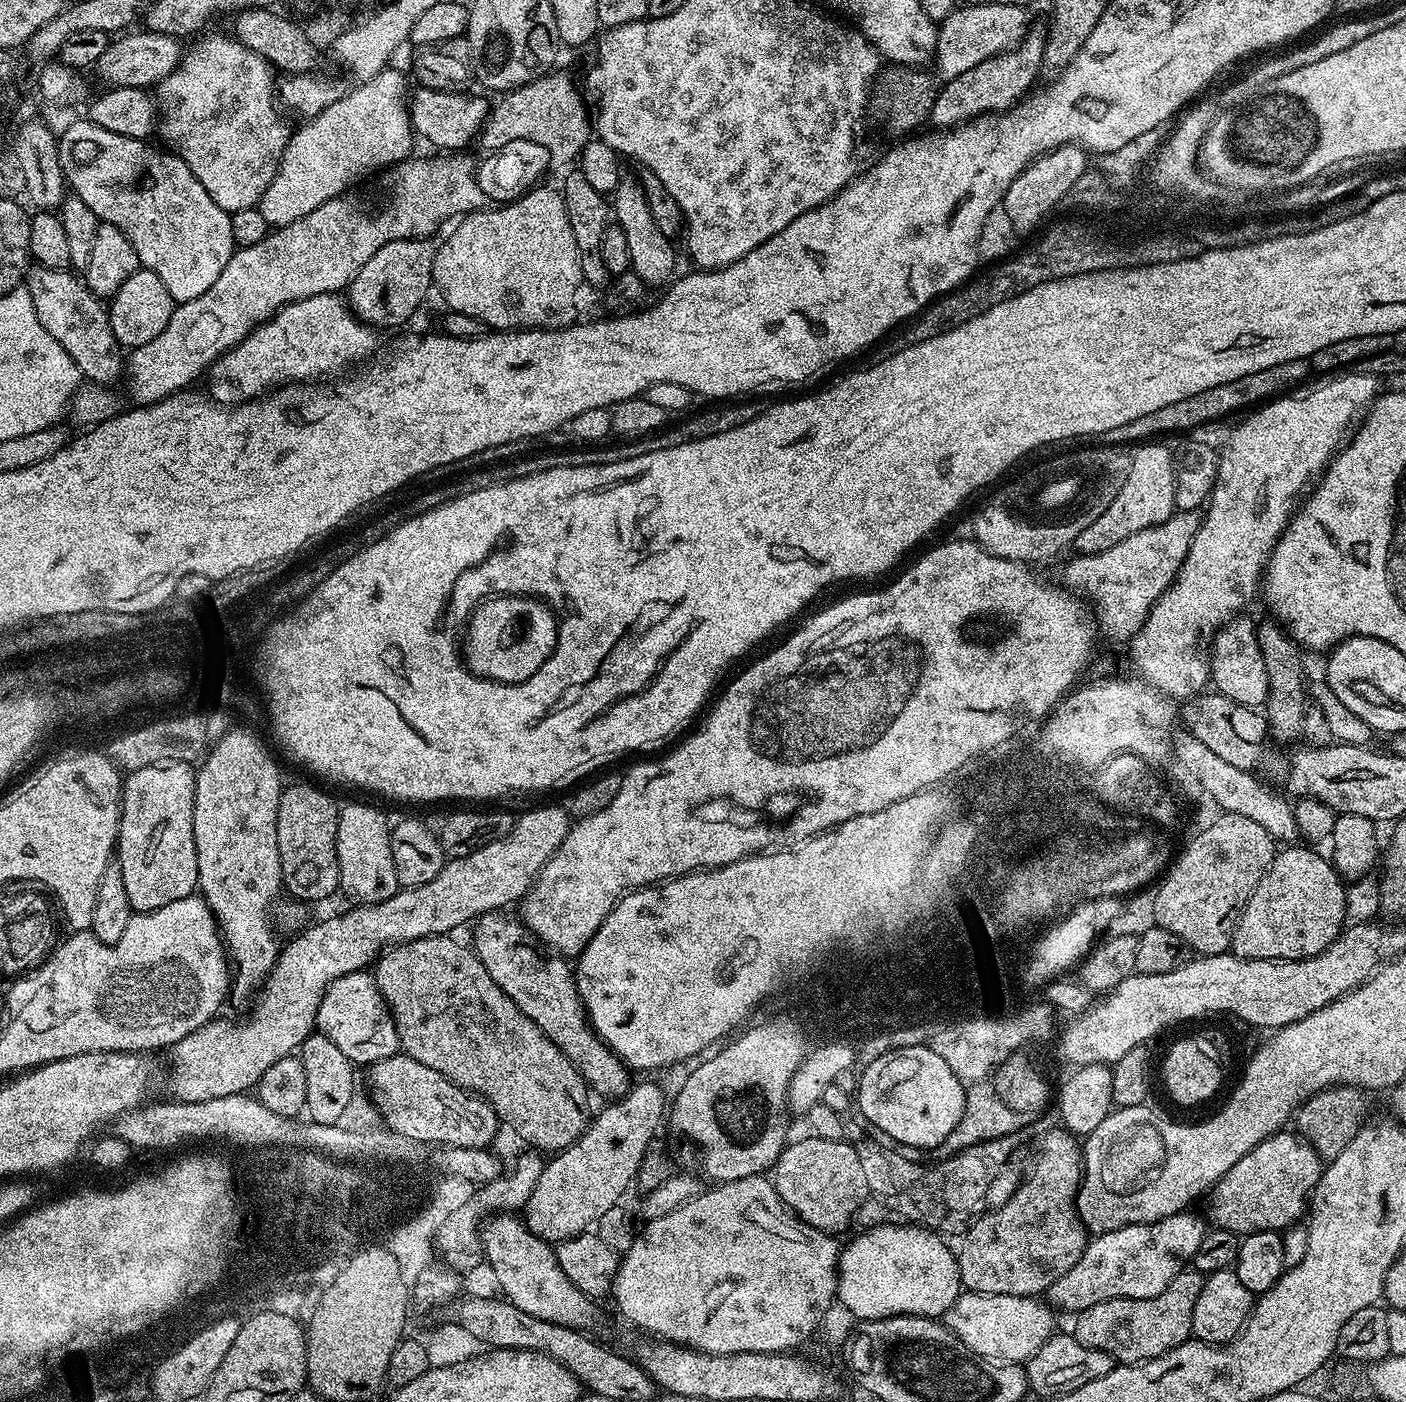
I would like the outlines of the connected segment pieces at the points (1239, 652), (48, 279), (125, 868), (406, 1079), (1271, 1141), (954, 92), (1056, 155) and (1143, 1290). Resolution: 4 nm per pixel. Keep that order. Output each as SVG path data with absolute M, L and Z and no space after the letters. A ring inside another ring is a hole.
M1248 614L1233 616L1210 641L1210 680L1215 691L1247 708L1259 709L1268 699L1266 662L1258 650L1256 624Z
M29 267L26 286L30 290L30 298L34 301L34 310L38 310L38 322L42 322L42 326L46 326L46 334L50 334L50 338L54 338L54 342L58 342L58 346L62 346L62 350L66 350L66 354L74 358L85 381L105 386L115 385L115 380L119 376L121 379L125 371L126 360L116 343L114 330L110 330L110 318L105 301L94 295L87 284L77 277L76 281L71 275L76 277L71 271L62 268Z
M173 760L162 764L151 764L127 773L122 780L120 793L120 833L116 839L115 859L120 866L122 883L126 885L126 895L130 898L133 913L153 912L162 906L170 906L170 902L178 902L178 898L186 898L197 891L200 879L198 878L198 854L194 846L194 794L196 793L197 769L191 763L182 760Z
M397 1054L371 1065L368 1080L380 1099L383 1123L392 1132L429 1146L488 1148L496 1136L498 1117L488 1101L450 1082L438 1070Z
M1292 1130L1275 1132L1270 1138L1258 1142L1258 1146L1250 1150L1250 1154L1238 1158L1238 1162L1234 1162L1234 1166L1230 1166L1230 1170L1226 1170L1226 1174L1222 1174L1220 1181L1207 1193L1207 1219L1212 1228L1230 1230L1241 1238L1249 1236L1251 1232L1280 1232L1290 1229L1299 1221L1296 1219L1300 1215L1300 1219L1305 1215L1312 1191L1320 1180L1321 1171L1320 1156L1303 1136Z
M1029 31L1023 42L1008 52L998 54L994 58L986 58L974 70L966 70L966 74L958 74L958 78L947 81L937 91L936 100L932 104L931 123L937 124L937 129L947 130L974 120L985 114L1003 114L1020 103L1025 96L1033 91L1032 83L1036 75L1041 75L1044 62L1045 37Z
M1064 144L1027 164L1022 174L1018 174L1014 182L1010 182L1010 190L1006 190L1002 201L1002 209L1009 216L1013 229L1020 231L1021 228L1028 232L1031 228L1038 227L1043 222L1044 215L1056 203L1060 204L1065 199L1070 186L1074 185L1089 167L1089 153L1078 144Z
M1185 1210L1178 1214L1170 1214L1153 1224L1122 1226L1101 1236L1092 1236L1084 1248L1082 1258L1078 1258L1072 1269L1062 1278L1058 1278L1054 1286L1048 1288L1047 1303L1053 1309L1061 1308L1064 1312L1079 1314L1090 1306L1098 1306L1098 1302L1106 1302L1114 1298L1154 1298L1162 1294L1162 1290L1170 1286L1172 1279L1189 1267L1194 1250L1198 1250L1198 1245L1202 1243L1206 1220L1203 1215L1200 1216L1195 1216L1192 1210Z

